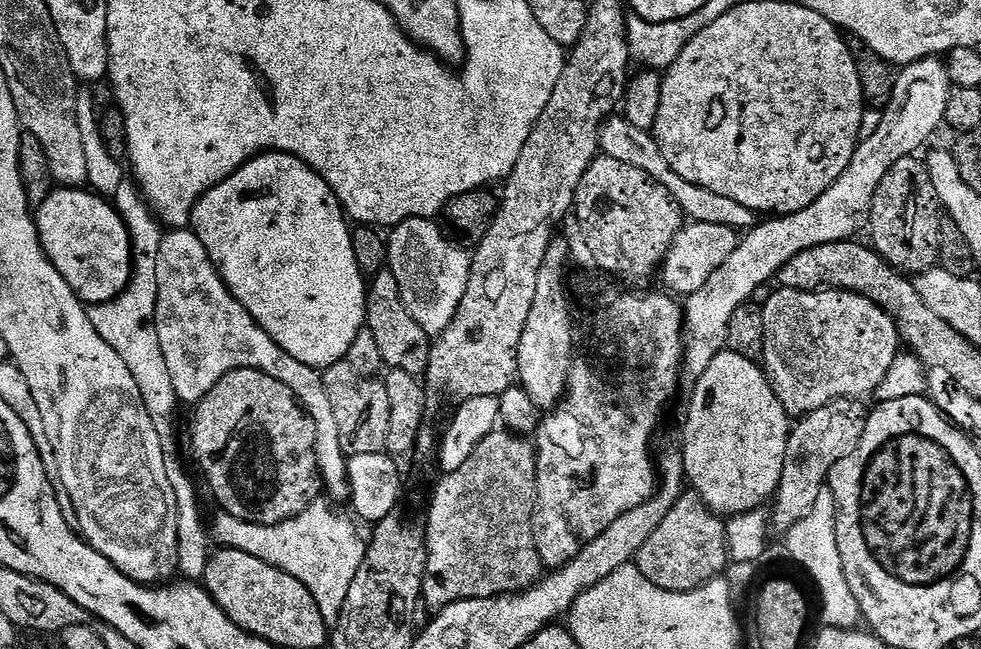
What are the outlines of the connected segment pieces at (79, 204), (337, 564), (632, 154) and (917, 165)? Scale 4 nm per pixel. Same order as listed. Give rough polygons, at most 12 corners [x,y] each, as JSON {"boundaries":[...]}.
{"boundaries":[[[57,187],[40,245],[85,305],[121,296],[132,243],[115,207]],[[327,499],[293,520],[220,510],[217,545],[298,578],[340,621],[366,540]],[[623,115],[600,125],[599,151],[654,178],[689,221],[755,228],[758,213],[688,182],[653,133]],[[927,163],[882,178],[871,247],[901,274],[937,267],[942,209]]]}

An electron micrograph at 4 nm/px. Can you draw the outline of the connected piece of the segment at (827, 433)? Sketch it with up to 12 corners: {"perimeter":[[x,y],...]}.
{"perimeter":[[835,400],[789,431],[770,526],[785,535],[810,513],[867,420]]}

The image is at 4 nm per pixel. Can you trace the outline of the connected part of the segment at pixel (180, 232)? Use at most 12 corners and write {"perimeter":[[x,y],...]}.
{"perimeter":[[188,228],[158,246],[156,329],[177,401],[228,372],[278,378],[316,427],[327,495],[349,499],[324,377],[232,297]]}

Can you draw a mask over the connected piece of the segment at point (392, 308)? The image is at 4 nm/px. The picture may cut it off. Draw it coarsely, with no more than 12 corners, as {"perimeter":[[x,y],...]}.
{"perimeter":[[371,277],[366,331],[391,370],[423,377],[433,341],[398,278]]}

